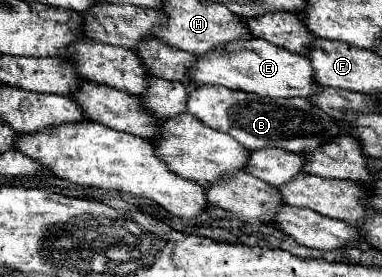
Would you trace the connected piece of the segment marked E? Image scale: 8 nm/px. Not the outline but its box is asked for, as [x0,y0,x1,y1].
[191,39,321,99]

